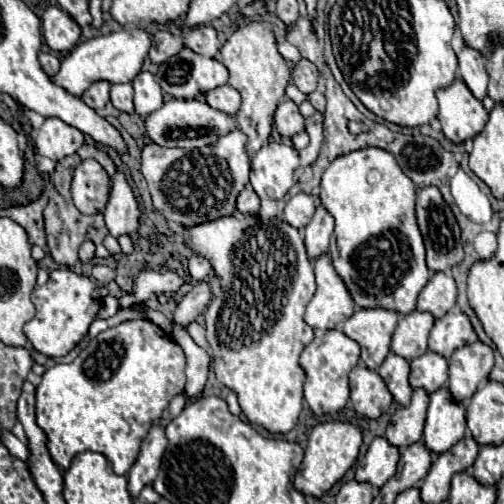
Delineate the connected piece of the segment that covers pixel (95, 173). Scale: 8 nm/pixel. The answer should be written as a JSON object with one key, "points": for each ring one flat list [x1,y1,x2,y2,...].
{"points":[[89,158,77,166,71,182,71,194,81,214,91,216,93,212,105,210,109,200,109,176,97,160]]}

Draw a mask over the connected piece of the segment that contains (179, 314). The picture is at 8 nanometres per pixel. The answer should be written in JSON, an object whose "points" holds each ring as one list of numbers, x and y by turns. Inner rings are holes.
{"points":[[199,282,197,286,193,286,191,292,183,296,183,300,177,302,177,308,173,310,175,324,187,326,207,308,209,302,211,302,211,286,209,282]]}

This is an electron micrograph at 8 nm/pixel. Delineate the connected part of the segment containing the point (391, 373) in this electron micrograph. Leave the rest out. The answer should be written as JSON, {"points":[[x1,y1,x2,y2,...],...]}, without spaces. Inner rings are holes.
{"points":[[389,354,377,368,377,374,385,380,385,386,389,388,393,400,399,406,407,406,413,394,413,388,409,386,409,362,401,356]]}

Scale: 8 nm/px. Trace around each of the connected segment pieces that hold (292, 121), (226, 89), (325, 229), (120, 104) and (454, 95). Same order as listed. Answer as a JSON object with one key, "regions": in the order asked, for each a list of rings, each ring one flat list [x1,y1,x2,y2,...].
{"regions":[[[285,98,277,106,277,112,275,112,275,130,283,138,291,138,291,136,295,136,295,134,305,130,305,118,301,116,301,112,299,112,295,102]],[[229,84,219,86,219,88,211,90,211,92,207,92,205,100,207,100,209,106,213,106,217,110,223,110,223,112,227,112,231,116,237,114,237,110,241,106,241,94,233,86,229,86]],[[319,206,313,220,303,230,303,240,305,240,309,260,315,260,317,256,327,254,331,234,333,234,333,218,325,212,323,206]],[[113,84,113,88,111,88,111,102,121,112,131,114,135,110,133,108,133,88,131,88,131,84]],[[457,78,449,88,437,90,439,100,439,122,447,140,463,144,473,140,487,124,487,110,469,92,465,82]]]}

